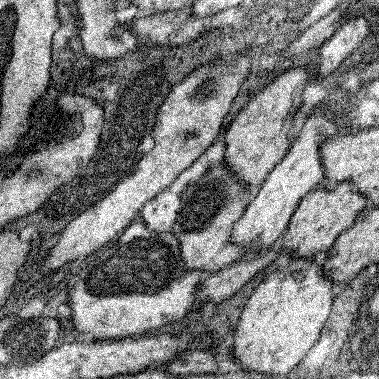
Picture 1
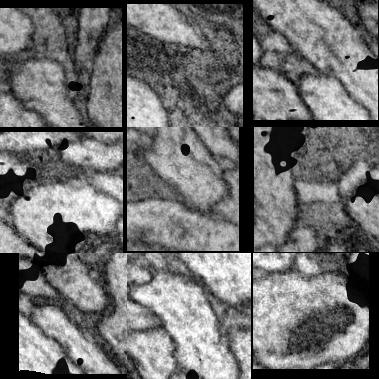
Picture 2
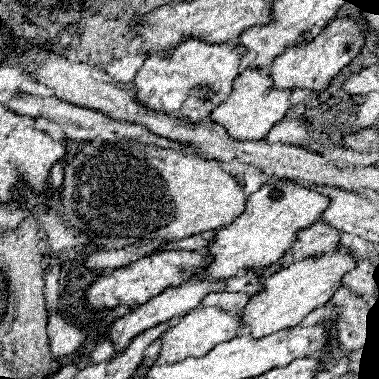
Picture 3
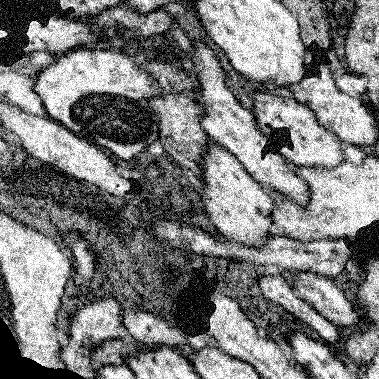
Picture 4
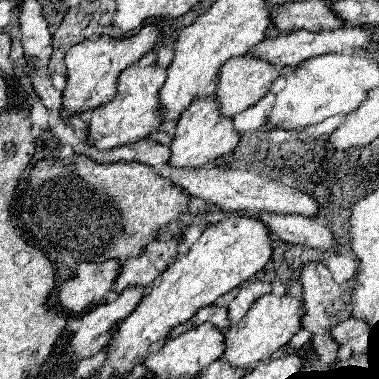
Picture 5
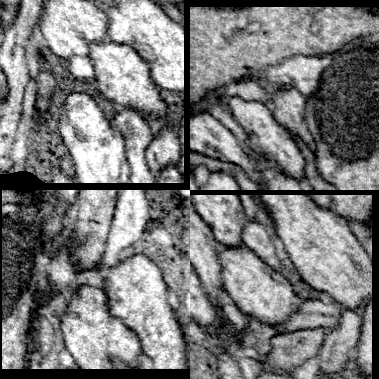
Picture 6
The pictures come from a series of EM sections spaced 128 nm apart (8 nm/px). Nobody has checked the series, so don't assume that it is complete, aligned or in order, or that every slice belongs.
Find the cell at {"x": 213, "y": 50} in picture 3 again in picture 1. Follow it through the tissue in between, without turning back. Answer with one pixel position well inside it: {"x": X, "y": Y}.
{"x": 322, "y": 214}

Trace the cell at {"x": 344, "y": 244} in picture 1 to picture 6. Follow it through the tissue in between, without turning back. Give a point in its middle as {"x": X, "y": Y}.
{"x": 136, "y": 293}

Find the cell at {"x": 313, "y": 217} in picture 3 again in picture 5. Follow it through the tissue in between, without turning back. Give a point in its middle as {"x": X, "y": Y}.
{"x": 237, "y": 248}

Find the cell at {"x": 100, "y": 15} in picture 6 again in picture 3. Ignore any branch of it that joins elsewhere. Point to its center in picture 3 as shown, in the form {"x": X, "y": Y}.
{"x": 253, "y": 108}

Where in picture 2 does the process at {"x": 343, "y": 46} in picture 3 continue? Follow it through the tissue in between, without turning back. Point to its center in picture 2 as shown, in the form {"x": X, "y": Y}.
{"x": 152, "y": 350}

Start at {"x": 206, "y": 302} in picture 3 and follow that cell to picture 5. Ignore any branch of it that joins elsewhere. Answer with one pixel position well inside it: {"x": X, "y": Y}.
{"x": 249, "y": 295}

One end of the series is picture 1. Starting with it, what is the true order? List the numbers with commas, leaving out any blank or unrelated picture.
1, 4, 2, 5, 6, 3

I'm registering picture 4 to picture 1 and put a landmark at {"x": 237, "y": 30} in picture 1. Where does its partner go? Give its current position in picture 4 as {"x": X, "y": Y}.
{"x": 254, "y": 343}

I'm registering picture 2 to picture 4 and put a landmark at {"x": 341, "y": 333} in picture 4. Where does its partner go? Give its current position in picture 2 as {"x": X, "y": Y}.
{"x": 107, "y": 327}

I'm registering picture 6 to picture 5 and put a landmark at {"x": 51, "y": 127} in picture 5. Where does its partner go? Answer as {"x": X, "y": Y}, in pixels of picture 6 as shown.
{"x": 68, "y": 231}

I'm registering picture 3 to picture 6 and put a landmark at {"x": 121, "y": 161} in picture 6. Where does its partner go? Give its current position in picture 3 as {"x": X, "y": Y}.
{"x": 376, "y": 93}

